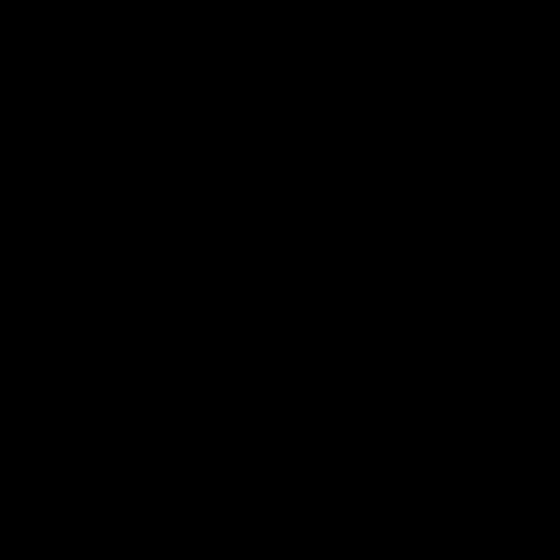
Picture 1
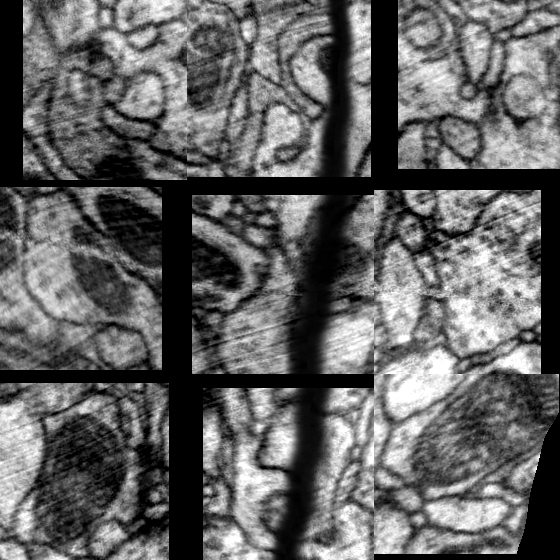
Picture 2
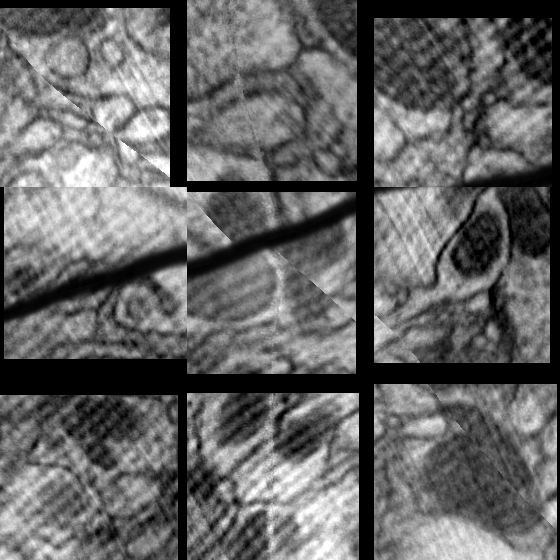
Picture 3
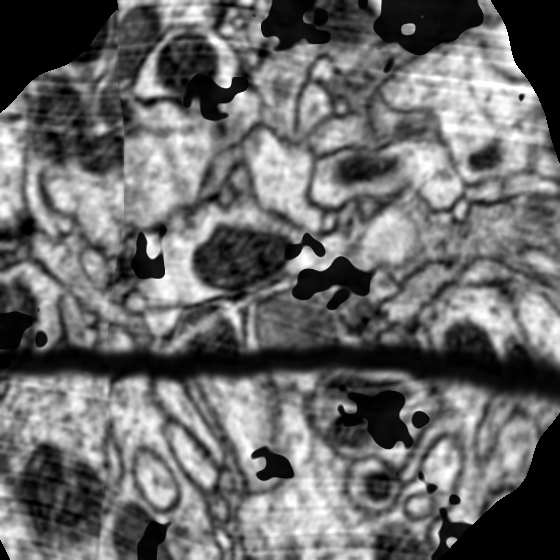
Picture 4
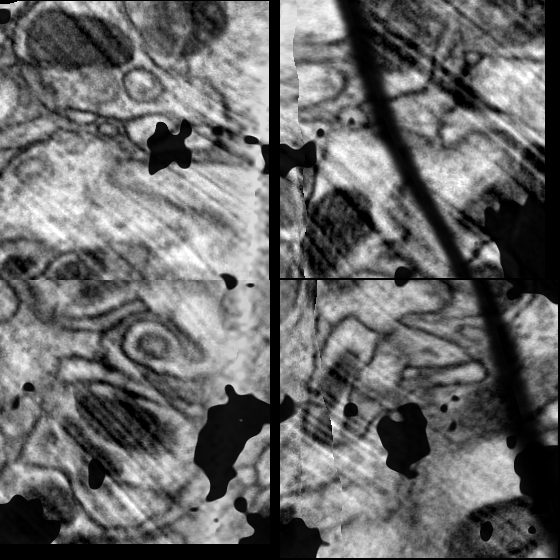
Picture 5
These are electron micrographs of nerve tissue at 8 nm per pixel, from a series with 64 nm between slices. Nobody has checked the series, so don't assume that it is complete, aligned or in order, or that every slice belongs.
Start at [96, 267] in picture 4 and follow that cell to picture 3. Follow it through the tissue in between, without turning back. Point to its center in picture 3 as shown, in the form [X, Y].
[436, 183]

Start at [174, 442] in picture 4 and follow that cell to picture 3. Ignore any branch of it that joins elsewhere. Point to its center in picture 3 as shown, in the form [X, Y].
[107, 115]

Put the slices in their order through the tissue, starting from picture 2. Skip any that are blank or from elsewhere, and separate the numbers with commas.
2, 3, 5, 4

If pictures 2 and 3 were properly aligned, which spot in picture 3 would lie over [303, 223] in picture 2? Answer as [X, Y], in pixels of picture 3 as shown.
[192, 319]

